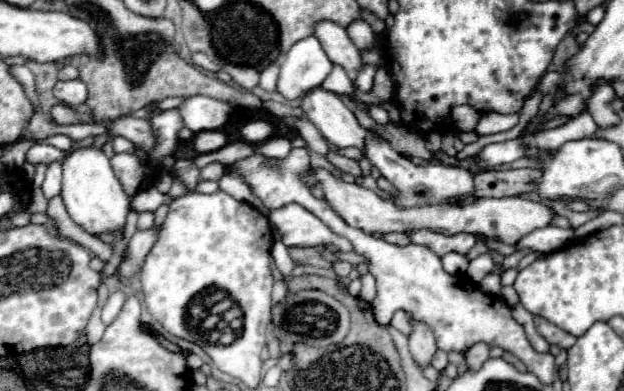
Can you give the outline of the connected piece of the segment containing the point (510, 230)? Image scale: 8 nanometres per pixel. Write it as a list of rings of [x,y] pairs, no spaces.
[[[311,169],[305,175],[309,185],[321,183],[325,201],[351,225],[359,227],[365,233],[385,235],[385,233],[409,233],[409,231],[441,231],[443,235],[457,235],[457,233],[471,233],[479,237],[495,237],[507,245],[513,245],[523,235],[547,227],[551,223],[551,209],[543,203],[535,203],[523,197],[501,197],[501,199],[477,199],[477,203],[445,203],[445,207],[397,207],[397,203],[389,199],[381,199],[377,193],[357,185],[345,183],[335,175],[327,173],[325,169]]]

